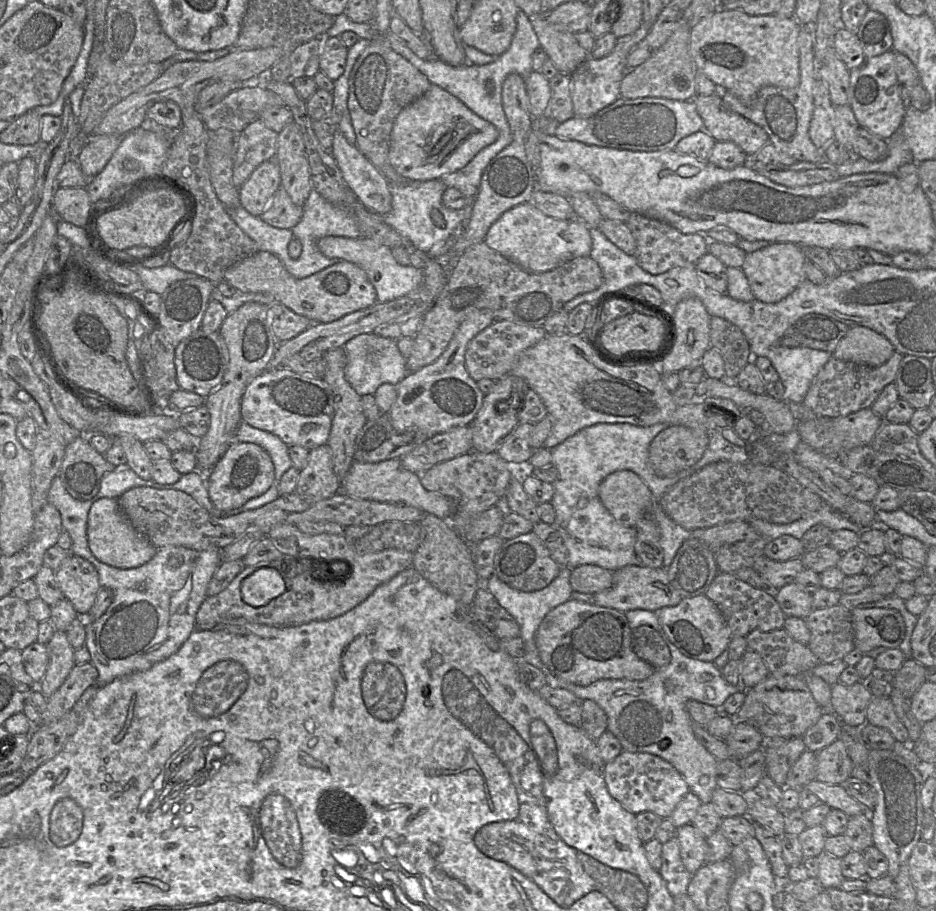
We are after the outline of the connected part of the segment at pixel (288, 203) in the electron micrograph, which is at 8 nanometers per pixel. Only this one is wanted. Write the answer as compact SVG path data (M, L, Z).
M283 187L272 197L260 218L270 226L291 229L303 215L303 206L296 205Z

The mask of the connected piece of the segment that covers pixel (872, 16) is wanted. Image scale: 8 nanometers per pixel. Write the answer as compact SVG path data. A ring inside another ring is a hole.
M868 10L856 33L866 59L893 50L893 39L887 18L873 10Z

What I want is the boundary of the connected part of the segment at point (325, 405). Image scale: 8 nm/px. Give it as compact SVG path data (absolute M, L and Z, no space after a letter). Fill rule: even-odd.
M282 366L267 368L247 385L241 399L240 414L250 426L278 436L287 446L298 445L310 450L327 443L334 414L334 397L322 379L295 373Z

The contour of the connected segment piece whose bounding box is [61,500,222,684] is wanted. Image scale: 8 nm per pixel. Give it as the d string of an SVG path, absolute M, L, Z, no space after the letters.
M93 500L88 502L88 505L89 505L88 508L81 508L81 509L78 509L78 511L73 511L73 516L69 518L69 521L67 521L67 526L65 526L64 524L63 516L62 516L61 522L62 522L63 530L70 535L72 540L70 554L77 555L89 561L95 567L98 573L100 587L102 586L102 587L109 588L113 593L113 598L109 607L100 618L94 621L86 621L85 616L81 616L85 620L86 639L85 639L84 645L86 646L86 648L90 653L90 663L92 663L98 671L98 683L106 684L117 678L129 675L133 672L148 669L155 663L163 661L164 659L166 659L167 657L175 653L182 646L182 644L187 640L189 635L192 633L192 631L196 627L196 613L201 603L207 597L206 590L207 590L208 583L210 582L213 574L215 573L216 569L221 563L222 549L211 548L204 551L197 551L197 550L183 547L183 546L166 545L158 548L154 556L148 562L138 567L130 568L130 569L121 569L117 567L112 567L110 565L100 562L93 555L93 553L91 552L88 546L87 518L88 518L90 507L91 507L91 502L93 502Z

